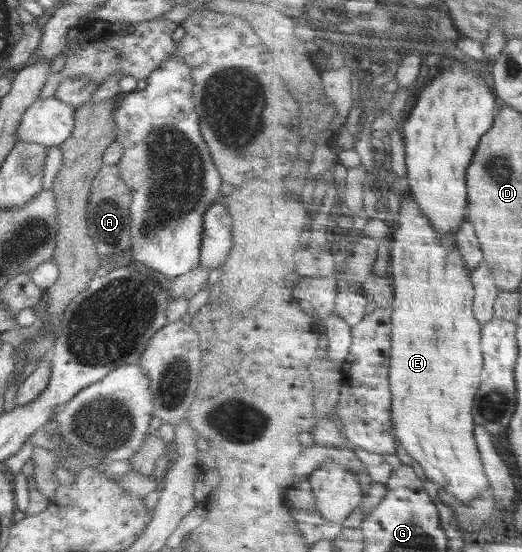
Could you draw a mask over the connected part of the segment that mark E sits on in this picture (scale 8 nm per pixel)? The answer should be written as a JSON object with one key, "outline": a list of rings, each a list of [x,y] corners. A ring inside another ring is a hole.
{"outline":[[[411,190],[405,192],[402,195],[401,201],[402,222],[399,220],[399,225],[402,224],[402,228],[399,227],[394,235],[394,242],[391,243],[392,250],[390,256],[392,258],[390,265],[390,274],[393,276],[394,287],[397,299],[395,300],[395,311],[393,314],[394,322],[394,349],[392,357],[392,367],[390,370],[390,382],[392,384],[392,416],[395,424],[395,431],[397,437],[400,439],[402,448],[418,461],[418,463],[424,468],[426,475],[440,490],[448,489],[451,493],[454,493],[460,500],[467,502],[477,499],[485,490],[491,485],[491,480],[487,475],[483,463],[483,454],[480,451],[478,440],[476,439],[476,427],[477,422],[475,419],[474,402],[476,402],[476,394],[482,386],[482,370],[484,370],[484,348],[482,348],[482,326],[476,318],[476,312],[474,312],[474,296],[476,296],[476,286],[474,286],[474,280],[472,280],[472,272],[466,268],[466,260],[464,260],[464,254],[460,254],[458,250],[458,242],[456,242],[456,234],[450,234],[448,238],[442,238],[440,232],[432,226],[433,222],[428,220],[428,216],[423,211],[420,203],[416,200],[416,197],[412,194]]]}

